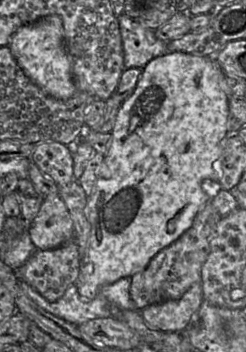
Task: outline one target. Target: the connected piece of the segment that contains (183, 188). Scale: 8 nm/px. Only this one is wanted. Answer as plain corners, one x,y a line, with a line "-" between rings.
172,51
152,59
143,69
134,93
126,99
119,109
115,126
112,130
112,144
105,155
100,177
94,192
89,196
86,214
90,223
90,236
86,259
83,259
80,273
75,282
83,300
93,300
100,289
115,281
132,277
142,271
161,250
165,249
183,235
193,224
201,208
221,189
219,183
219,163
224,150
224,139
228,137
229,103
225,93
225,74
215,57
198,56
187,52

